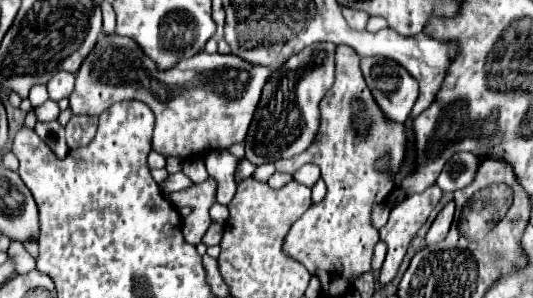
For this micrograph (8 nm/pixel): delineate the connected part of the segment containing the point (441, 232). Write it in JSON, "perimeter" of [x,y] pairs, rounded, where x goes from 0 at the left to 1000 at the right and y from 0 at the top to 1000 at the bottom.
{"perimeter":[[[844,674],[841,688],[833,688],[833,701],[814,735],[814,748],[811,748],[811,762],[807,762],[803,789],[799,789],[799,815],[803,822],[814,822],[814,815],[829,809],[841,789],[841,768],[848,755],[848,735],[852,735],[852,681]]]}

